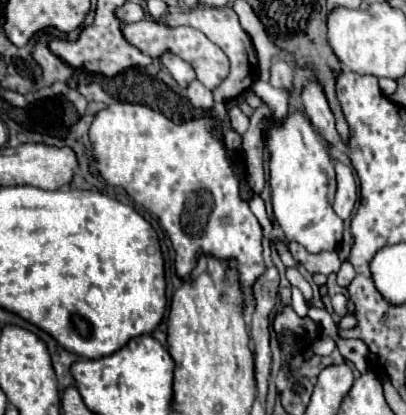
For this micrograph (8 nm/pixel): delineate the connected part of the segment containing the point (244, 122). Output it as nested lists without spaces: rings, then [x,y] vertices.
[[[232,109],[228,113],[228,117],[230,117],[230,123],[232,123],[232,129],[238,131],[240,135],[244,135],[246,129],[248,129],[248,117],[242,111],[236,111],[236,109]]]

